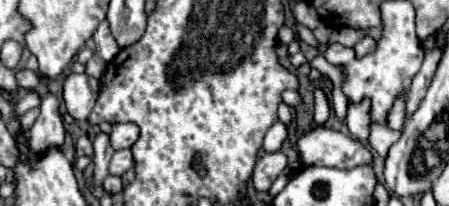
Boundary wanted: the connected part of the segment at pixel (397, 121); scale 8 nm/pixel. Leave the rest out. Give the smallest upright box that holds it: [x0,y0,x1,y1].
[387,93,407,131]

